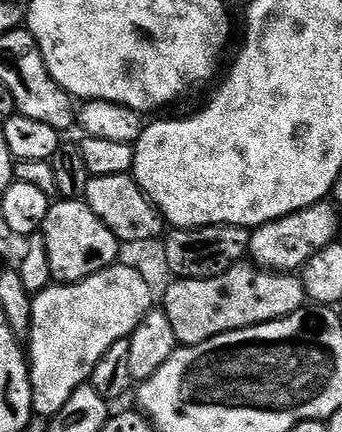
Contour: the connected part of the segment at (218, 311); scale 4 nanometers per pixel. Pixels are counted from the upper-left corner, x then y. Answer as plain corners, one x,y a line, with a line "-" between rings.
250,262
234,264
229,270
217,274
213,278
200,280
181,280
175,278
161,297
161,310
173,325
173,334
180,345
200,344
209,342
209,338
217,338
226,332
252,328
265,322
273,322
293,314
298,308
308,303
303,289
302,279
290,272
269,272
265,268
256,268

